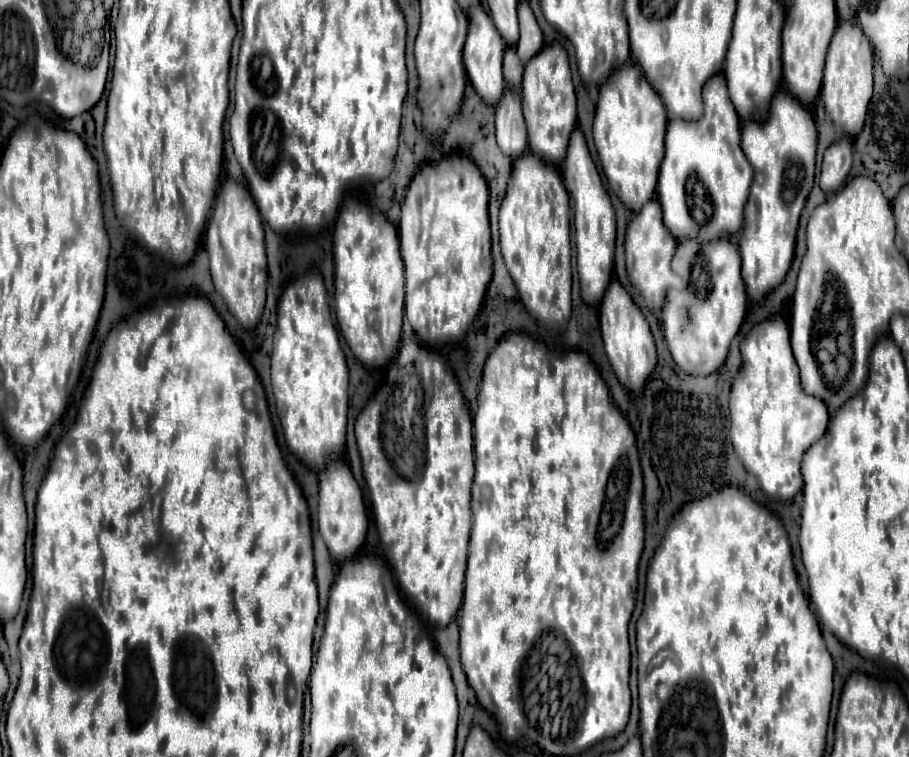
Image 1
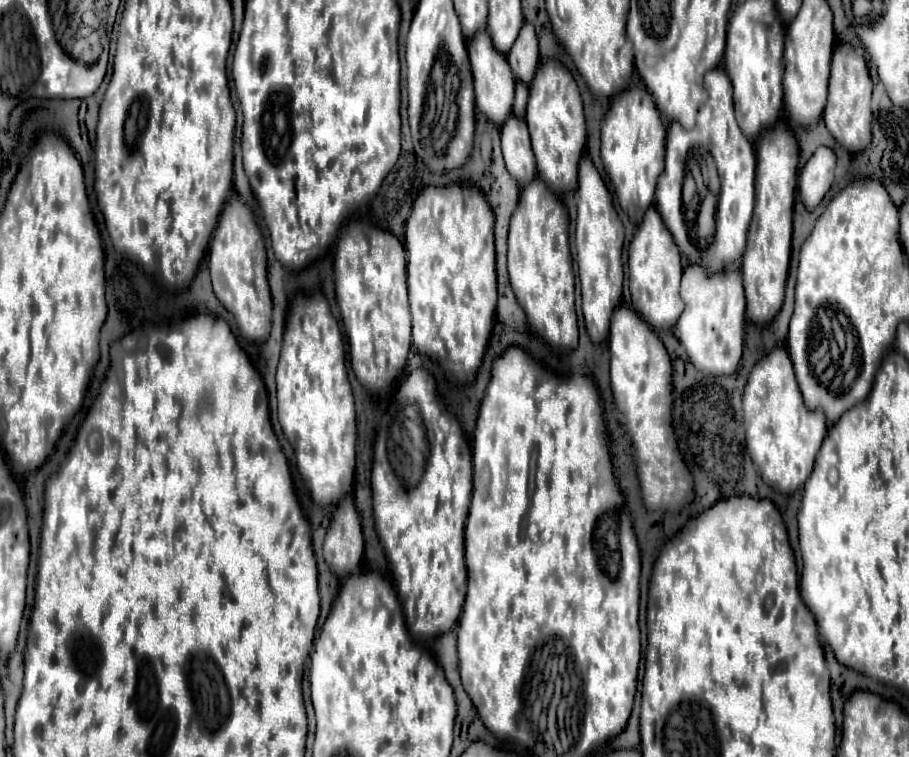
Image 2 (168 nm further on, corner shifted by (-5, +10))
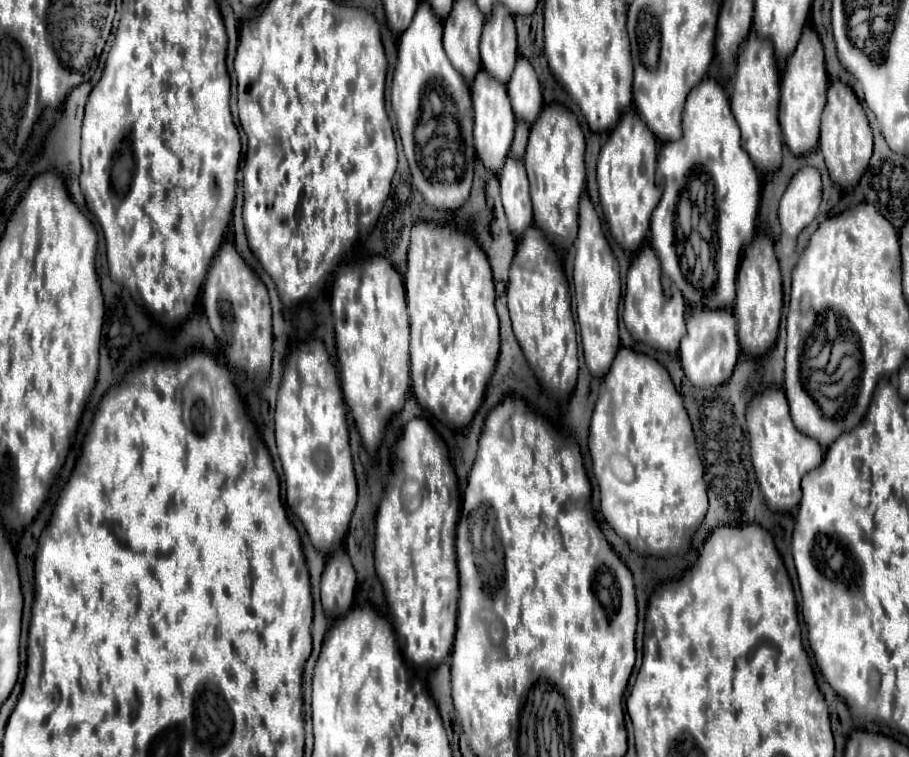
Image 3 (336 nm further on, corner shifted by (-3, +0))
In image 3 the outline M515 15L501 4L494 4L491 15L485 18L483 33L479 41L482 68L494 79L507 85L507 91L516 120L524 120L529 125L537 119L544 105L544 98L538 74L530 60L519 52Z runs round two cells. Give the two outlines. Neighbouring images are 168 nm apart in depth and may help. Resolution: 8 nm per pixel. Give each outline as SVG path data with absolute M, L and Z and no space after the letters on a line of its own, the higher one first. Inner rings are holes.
M494 4L479 41L482 68L504 84L510 80L520 54L515 18L508 7Z
M518 54L511 78L505 84L516 120L530 125L537 119L545 100L538 74L523 54Z

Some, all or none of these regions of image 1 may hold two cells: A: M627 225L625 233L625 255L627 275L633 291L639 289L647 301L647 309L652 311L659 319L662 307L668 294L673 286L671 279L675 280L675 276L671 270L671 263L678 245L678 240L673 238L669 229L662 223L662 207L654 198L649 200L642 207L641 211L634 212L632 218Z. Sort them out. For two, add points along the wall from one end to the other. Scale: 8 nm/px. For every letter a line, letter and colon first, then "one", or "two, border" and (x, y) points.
A: one

